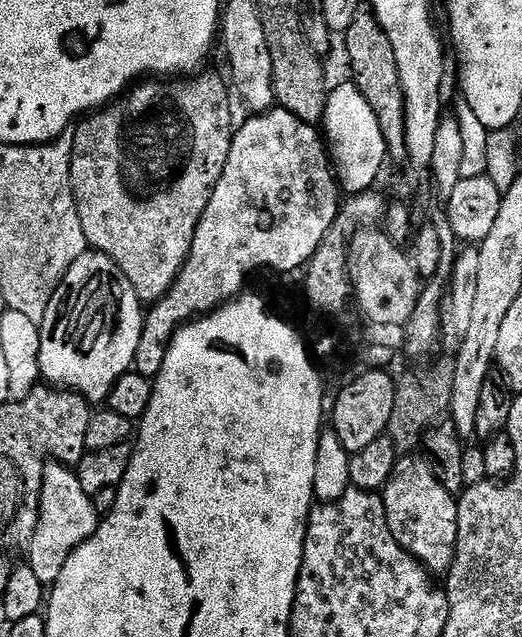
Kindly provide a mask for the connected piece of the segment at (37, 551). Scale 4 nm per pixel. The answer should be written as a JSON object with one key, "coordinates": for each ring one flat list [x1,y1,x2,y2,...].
{"coordinates":[[47,462,43,466,43,485,39,499,39,521,29,545,29,563,33,574,41,578,45,586,53,586,69,562,69,554,77,550,97,530,101,515,94,508,92,496,81,490,79,473,74,467,56,462]]}

